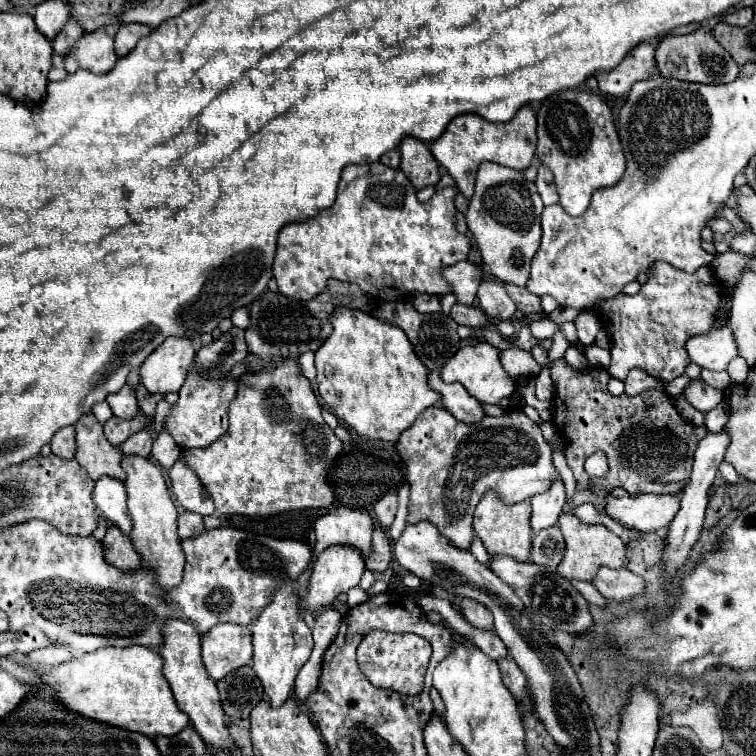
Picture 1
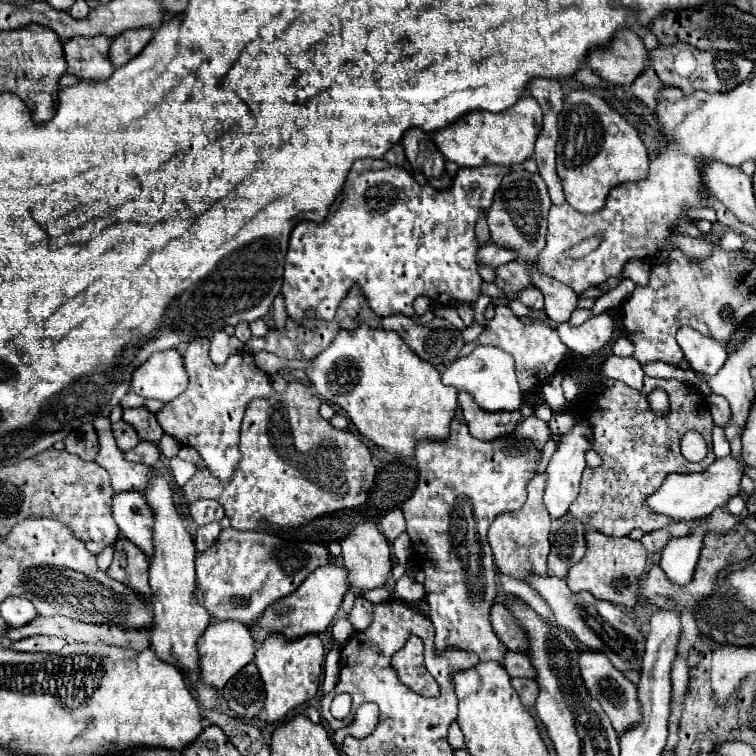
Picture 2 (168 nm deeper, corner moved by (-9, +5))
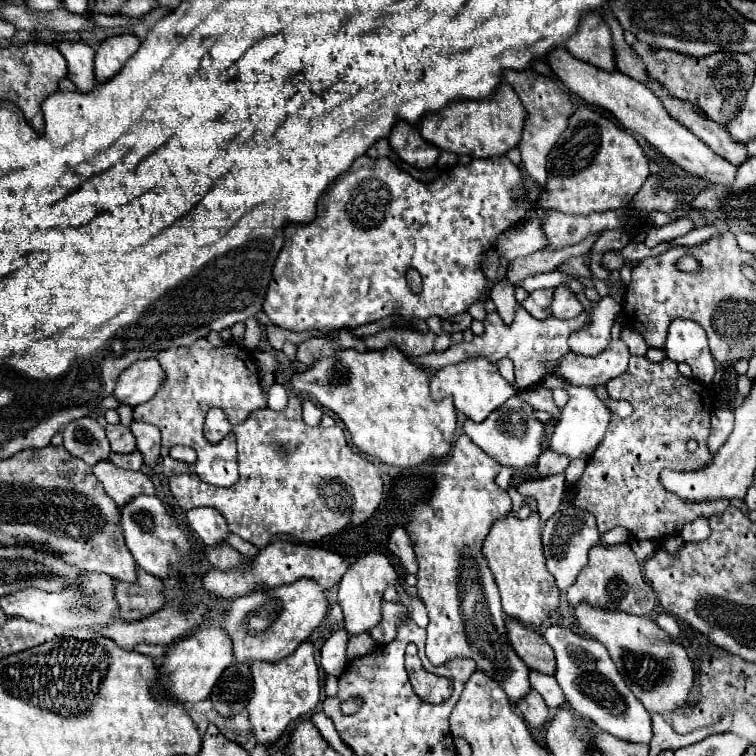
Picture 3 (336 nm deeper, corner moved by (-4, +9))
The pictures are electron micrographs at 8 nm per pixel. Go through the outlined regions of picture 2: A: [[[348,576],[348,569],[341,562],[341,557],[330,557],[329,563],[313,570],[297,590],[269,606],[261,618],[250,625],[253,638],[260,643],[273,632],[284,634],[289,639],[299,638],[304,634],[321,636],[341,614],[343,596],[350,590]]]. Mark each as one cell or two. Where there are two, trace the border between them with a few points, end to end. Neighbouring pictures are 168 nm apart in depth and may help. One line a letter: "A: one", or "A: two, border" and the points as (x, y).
A: one

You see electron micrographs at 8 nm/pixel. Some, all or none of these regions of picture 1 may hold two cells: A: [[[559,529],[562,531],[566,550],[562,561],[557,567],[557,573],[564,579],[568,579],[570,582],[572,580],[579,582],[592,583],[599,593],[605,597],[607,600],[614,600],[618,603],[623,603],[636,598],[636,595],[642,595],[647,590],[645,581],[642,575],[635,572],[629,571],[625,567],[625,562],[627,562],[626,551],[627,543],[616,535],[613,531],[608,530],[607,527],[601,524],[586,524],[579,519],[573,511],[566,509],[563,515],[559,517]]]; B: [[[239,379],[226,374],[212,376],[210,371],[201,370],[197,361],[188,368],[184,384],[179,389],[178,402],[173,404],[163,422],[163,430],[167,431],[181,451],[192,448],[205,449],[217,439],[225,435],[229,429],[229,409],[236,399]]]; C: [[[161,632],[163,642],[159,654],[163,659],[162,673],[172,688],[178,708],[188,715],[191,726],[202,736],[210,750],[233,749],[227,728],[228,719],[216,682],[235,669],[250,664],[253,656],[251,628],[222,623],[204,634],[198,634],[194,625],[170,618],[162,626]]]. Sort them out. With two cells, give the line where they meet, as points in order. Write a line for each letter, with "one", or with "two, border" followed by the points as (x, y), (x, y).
A: two, border (624, 566), (611, 568), (603, 565), (597, 571), (592, 582)
B: one
C: two, border (201, 634), (201, 661), (206, 673), (215, 682)

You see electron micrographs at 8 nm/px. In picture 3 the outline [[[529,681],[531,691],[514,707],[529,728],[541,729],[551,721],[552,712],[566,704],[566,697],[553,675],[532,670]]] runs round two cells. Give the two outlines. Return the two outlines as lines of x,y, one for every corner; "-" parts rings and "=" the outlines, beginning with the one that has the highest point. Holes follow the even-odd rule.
532,670
529,675
531,689
536,690
550,711
566,704
566,697
556,678
=
533,689
514,707
529,728
541,729
552,719
552,711
548,709
540,694

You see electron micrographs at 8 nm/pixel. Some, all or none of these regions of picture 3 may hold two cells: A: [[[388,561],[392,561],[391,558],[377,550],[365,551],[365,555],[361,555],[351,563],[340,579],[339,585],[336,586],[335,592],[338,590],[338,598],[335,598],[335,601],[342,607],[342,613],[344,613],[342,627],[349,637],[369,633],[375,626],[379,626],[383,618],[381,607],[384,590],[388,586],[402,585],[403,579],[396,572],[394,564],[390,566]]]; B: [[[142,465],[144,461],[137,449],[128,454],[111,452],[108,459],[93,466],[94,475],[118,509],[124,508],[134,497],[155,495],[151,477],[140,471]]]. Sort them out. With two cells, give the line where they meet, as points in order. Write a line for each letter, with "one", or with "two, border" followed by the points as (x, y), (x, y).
A: one
B: two, border (107, 461), (125, 469), (139, 471)

